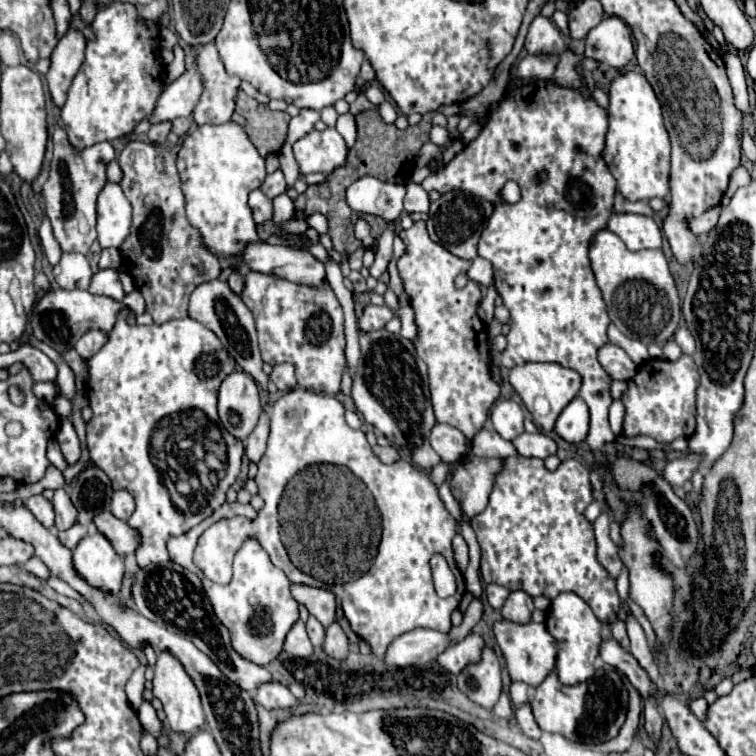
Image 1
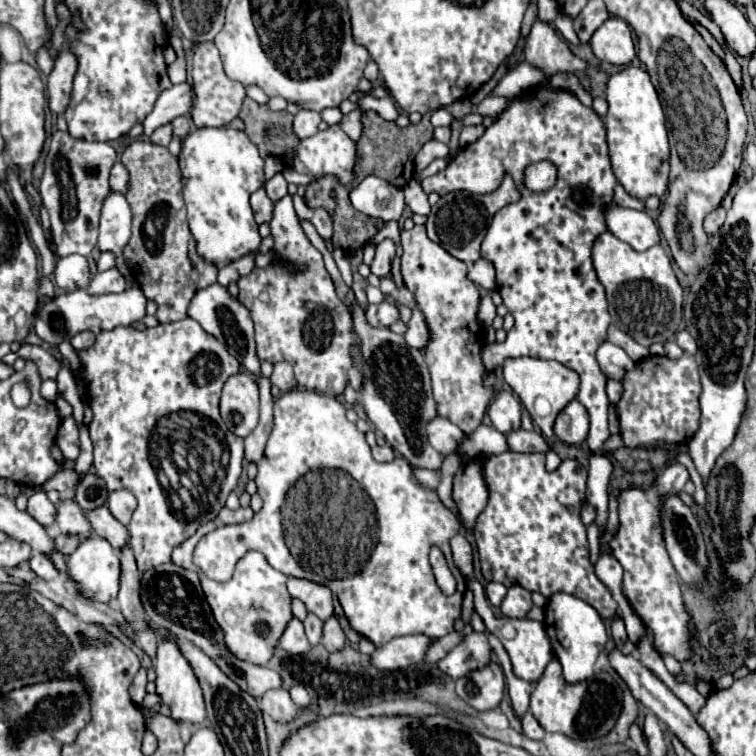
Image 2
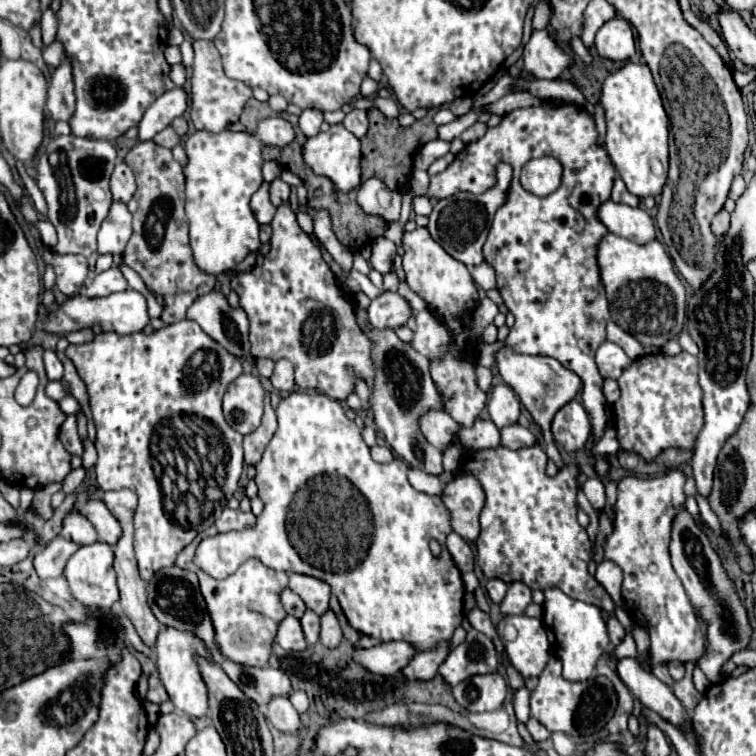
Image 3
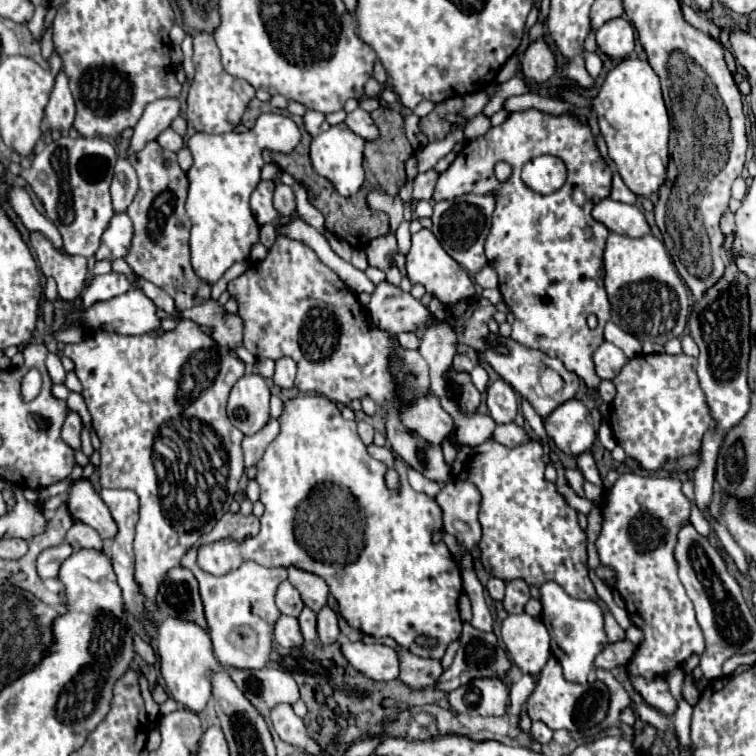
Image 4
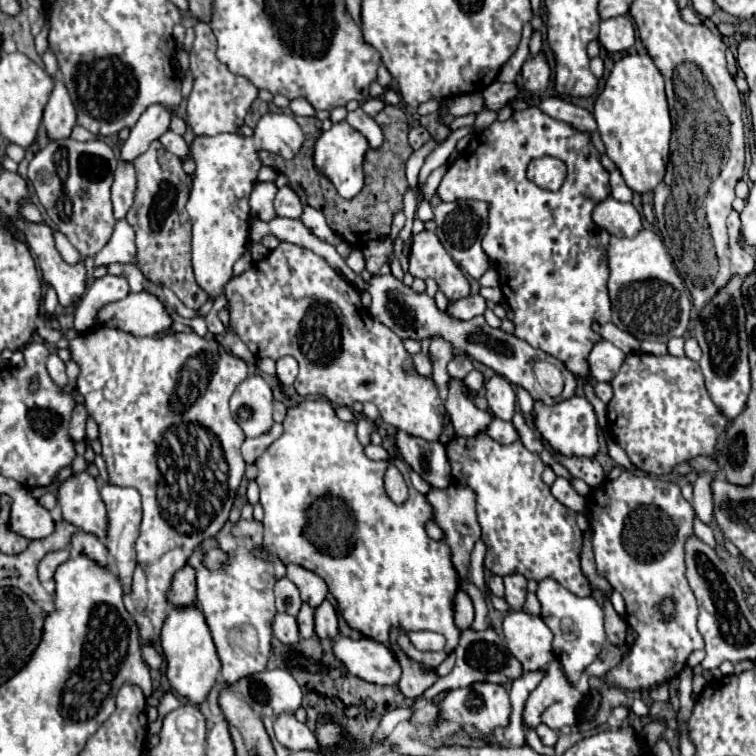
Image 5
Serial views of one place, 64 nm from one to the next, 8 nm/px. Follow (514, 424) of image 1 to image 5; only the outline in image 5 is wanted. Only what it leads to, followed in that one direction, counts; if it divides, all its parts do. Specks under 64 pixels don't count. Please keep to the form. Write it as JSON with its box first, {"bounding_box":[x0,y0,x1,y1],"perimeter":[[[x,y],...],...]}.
{"bounding_box":[486,376,516,420],"perimeter":[[[494,376],[486,382],[486,398],[488,398],[488,406],[492,410],[492,414],[500,420],[512,420],[514,412],[516,412],[516,392],[514,386],[502,378],[502,376]]]}

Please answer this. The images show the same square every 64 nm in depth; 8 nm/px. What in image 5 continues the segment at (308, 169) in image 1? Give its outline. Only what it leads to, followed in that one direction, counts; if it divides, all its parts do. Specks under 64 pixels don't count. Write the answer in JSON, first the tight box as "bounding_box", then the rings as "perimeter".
{"bounding_box":[314,122,368,198],"perimeter":[[[338,122],[328,132],[322,132],[318,136],[314,144],[314,164],[336,186],[342,198],[354,198],[364,186],[362,162],[366,150],[368,150],[368,140],[358,130],[352,130],[348,122]]]}

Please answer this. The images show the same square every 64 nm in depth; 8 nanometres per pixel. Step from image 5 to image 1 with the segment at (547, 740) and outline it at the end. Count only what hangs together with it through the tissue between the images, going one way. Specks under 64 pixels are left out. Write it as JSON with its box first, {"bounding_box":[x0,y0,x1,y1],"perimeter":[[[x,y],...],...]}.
{"bounding_box":[514,704,542,738],"perimeter":[[[522,704],[520,708],[516,708],[516,710],[514,710],[514,718],[516,718],[518,728],[520,728],[526,736],[530,736],[530,738],[540,738],[542,730],[538,728],[538,724],[536,724],[536,720],[534,720],[534,716],[532,716],[530,704]]]}

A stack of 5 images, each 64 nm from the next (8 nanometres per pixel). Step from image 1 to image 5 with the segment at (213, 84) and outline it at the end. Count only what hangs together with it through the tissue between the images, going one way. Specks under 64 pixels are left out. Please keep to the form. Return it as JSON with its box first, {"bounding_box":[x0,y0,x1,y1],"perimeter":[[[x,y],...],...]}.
{"bounding_box":[186,22,258,136],"perimeter":[[[204,22],[194,26],[196,40],[190,52],[190,70],[194,74],[194,86],[188,96],[188,118],[186,124],[194,130],[196,136],[216,136],[222,132],[236,132],[244,124],[244,116],[250,104],[258,96],[258,88],[248,82],[248,78],[240,78],[232,74],[218,58],[216,58],[216,38],[212,28]]]}

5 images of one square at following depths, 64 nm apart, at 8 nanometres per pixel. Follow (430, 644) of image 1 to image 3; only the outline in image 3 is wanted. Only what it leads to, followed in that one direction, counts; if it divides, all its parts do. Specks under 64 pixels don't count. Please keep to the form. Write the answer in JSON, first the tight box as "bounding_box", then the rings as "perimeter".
{"bounding_box":[356,640,416,676],"perimeter":[[[392,640],[378,644],[374,648],[362,650],[356,648],[356,662],[360,662],[364,668],[372,670],[372,674],[380,676],[392,676],[408,666],[408,662],[416,656],[416,646],[406,640]]]}

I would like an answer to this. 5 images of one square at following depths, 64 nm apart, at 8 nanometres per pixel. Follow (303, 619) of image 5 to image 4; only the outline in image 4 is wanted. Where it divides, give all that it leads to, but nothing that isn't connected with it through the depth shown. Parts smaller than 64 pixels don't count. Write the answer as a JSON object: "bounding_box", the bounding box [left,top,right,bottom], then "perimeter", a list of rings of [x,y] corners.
{"bounding_box":[298,608,318,642],"perimeter":[[[304,608],[298,622],[300,622],[300,628],[302,628],[302,634],[304,634],[306,642],[312,642],[312,640],[318,638],[318,634],[316,634],[316,612]]]}

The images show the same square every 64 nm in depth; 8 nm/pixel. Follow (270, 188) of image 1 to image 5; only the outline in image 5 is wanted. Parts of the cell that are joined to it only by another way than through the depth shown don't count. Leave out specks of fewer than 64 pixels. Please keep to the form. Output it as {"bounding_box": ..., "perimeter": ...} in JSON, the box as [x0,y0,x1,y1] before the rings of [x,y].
{"bounding_box":[274,186,302,218],"perimeter":[[[282,186],[274,198],[274,210],[282,218],[300,218],[302,202],[290,186]]]}

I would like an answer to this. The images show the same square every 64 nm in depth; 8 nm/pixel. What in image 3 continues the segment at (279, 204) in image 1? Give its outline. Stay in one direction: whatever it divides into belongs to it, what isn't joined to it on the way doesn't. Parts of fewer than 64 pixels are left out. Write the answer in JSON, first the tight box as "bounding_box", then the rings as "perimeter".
{"bounding_box":[230,202,374,400],"perimeter":[[[284,202],[276,208],[270,226],[272,226],[272,240],[270,240],[272,248],[264,258],[264,262],[254,266],[246,274],[238,274],[230,284],[238,292],[240,306],[246,310],[250,320],[252,356],[254,358],[268,356],[274,362],[286,358],[294,364],[298,388],[316,390],[334,400],[346,400],[346,396],[354,390],[356,378],[364,378],[366,384],[372,386],[372,374],[374,374],[370,362],[372,344],[368,342],[368,338],[364,338],[362,330],[356,326],[354,304],[348,300],[344,290],[340,290],[334,272],[320,254],[320,248],[298,226],[290,202]]]}

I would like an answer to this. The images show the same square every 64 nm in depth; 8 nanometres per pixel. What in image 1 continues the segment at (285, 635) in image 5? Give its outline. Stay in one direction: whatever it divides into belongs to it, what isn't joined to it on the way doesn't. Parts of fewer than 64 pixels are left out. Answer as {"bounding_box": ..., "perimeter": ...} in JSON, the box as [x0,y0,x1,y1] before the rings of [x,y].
{"bounding_box":[284,620,312,658],"perimeter":[[[298,620],[292,630],[288,632],[286,636],[286,642],[284,642],[284,650],[294,656],[294,658],[308,658],[312,656],[312,644],[310,644],[310,638],[306,634],[306,626],[302,620]]]}

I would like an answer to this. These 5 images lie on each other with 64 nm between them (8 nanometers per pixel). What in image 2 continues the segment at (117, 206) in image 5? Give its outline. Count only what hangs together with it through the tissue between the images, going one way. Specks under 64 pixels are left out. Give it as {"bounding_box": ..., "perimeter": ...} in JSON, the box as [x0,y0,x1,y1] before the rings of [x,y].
{"bounding_box":[110,162,128,194],"perimeter":[[[116,162],[110,170],[110,188],[120,190],[122,194],[128,188],[128,170],[124,170],[124,166],[120,162]]]}

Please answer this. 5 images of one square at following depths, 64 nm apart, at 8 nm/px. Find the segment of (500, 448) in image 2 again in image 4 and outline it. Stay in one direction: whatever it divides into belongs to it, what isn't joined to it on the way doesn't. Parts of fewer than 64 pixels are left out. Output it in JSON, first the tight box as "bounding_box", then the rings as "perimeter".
{"bounding_box":[440,392,496,448],"perimeter":[[[452,392],[444,398],[440,398],[440,404],[454,418],[454,440],[458,444],[466,444],[466,446],[474,448],[474,446],[480,446],[492,438],[496,422],[490,416],[484,416],[478,412],[476,414],[462,414],[460,408],[456,406],[458,402],[454,400]]]}

